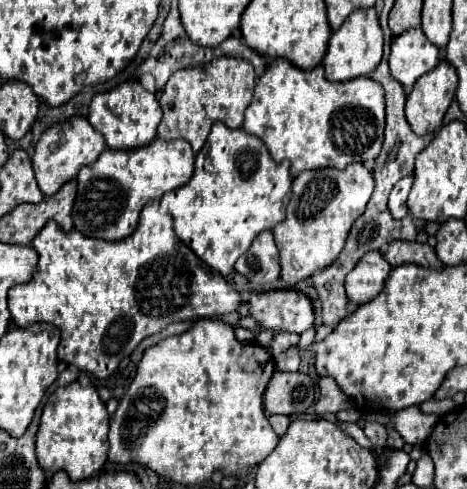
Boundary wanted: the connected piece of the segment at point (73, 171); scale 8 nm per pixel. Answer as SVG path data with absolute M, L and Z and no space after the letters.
M73 116L65 122L55 122L55 126L49 126L41 134L33 152L33 172L41 192L45 196L55 194L55 190L59 190L65 182L73 180L79 174L79 168L83 164L93 164L103 148L103 136L87 122L85 116Z

